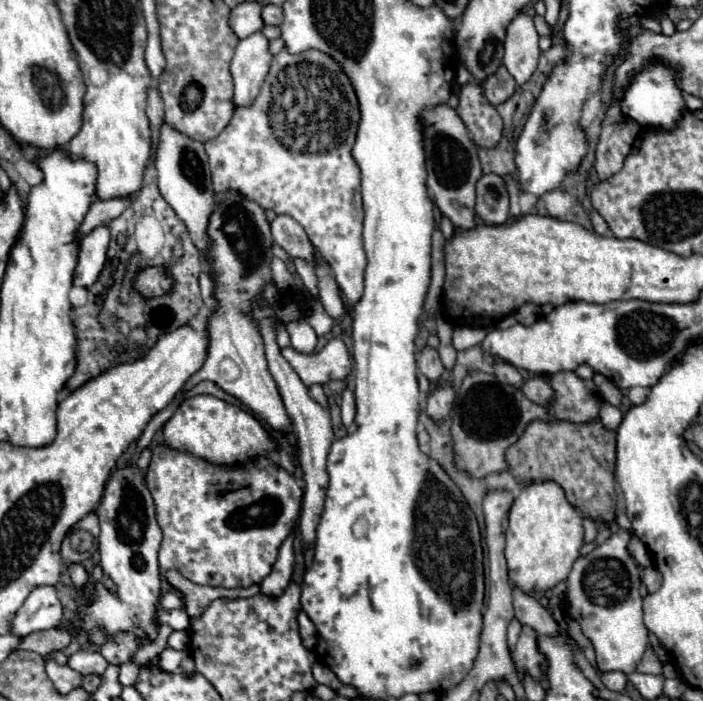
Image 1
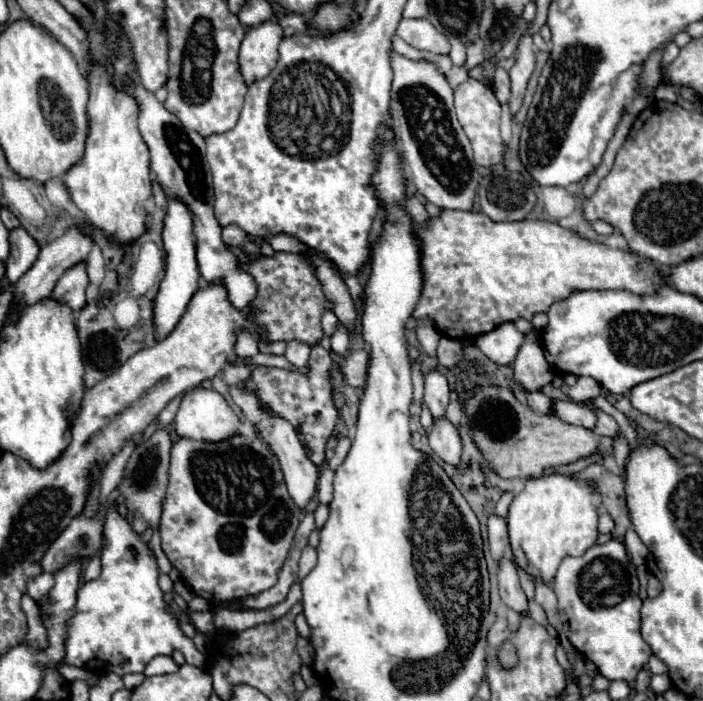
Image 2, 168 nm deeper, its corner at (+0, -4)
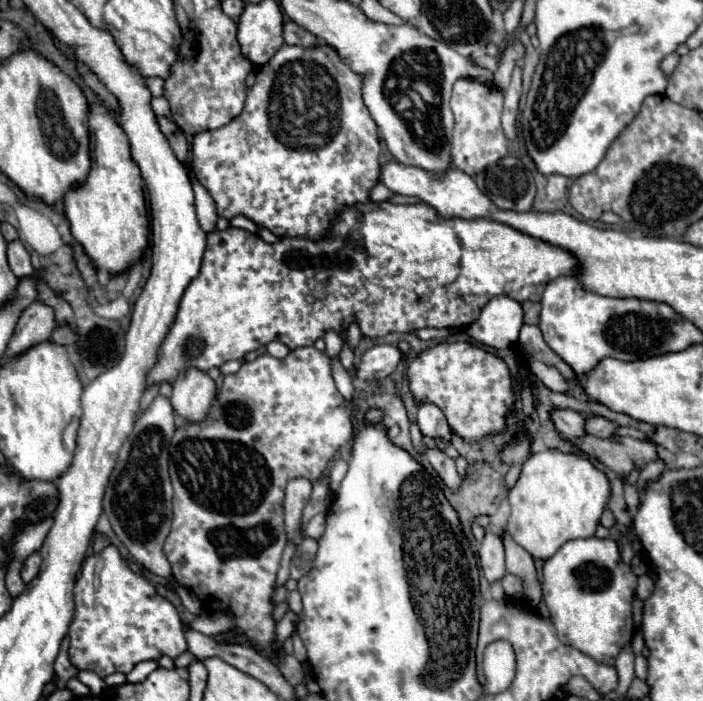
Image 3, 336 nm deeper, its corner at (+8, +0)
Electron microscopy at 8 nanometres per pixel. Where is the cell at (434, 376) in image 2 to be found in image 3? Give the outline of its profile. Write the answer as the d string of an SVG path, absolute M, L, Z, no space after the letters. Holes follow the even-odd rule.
M424 404L418 408L418 428L420 428L422 436L442 438L446 444L450 444L452 434L450 434L446 418L438 406Z

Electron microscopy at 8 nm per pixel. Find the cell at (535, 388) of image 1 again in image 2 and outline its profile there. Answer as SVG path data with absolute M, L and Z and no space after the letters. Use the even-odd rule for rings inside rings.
M552 400L552 412L554 412L554 416L558 416L560 420L564 420L568 424L576 424L576 426L584 426L584 428L594 428L594 424L596 424L594 412L572 400Z

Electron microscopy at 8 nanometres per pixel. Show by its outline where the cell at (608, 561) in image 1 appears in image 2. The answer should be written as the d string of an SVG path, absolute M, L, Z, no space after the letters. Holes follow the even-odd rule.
M612 538L606 544L592 546L578 558L564 558L554 578L554 592L570 644L590 658L604 678L632 682L638 670L648 664L652 650L640 634L642 600L638 596L636 568L624 544Z

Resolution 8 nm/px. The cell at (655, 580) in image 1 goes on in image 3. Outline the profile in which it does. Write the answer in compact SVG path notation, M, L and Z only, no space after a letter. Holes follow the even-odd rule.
M644 574L644 576L640 576L638 578L638 588L636 588L636 596L640 598L640 600L646 600L650 594L652 594L652 590L654 590L654 582L650 580L650 576L648 574Z

